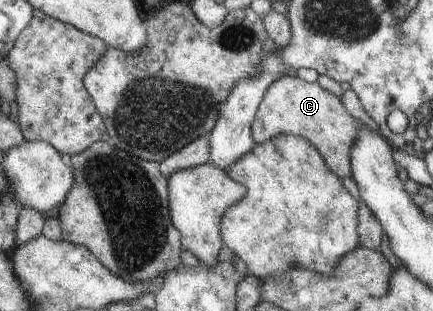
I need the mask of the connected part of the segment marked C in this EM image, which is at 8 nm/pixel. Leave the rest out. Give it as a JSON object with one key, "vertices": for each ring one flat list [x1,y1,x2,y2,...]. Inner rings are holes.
{"vertices":[[281,75,264,92,251,124,252,139,257,142,275,135,305,137,318,149,325,164,338,177,350,177,349,151,356,140,353,119,337,96,323,90,317,81,308,83,296,76]]}

